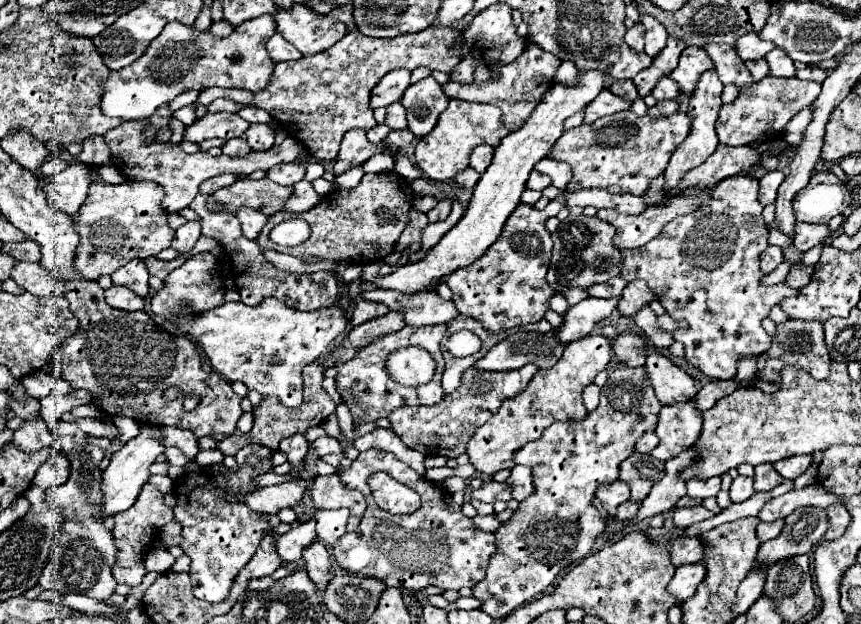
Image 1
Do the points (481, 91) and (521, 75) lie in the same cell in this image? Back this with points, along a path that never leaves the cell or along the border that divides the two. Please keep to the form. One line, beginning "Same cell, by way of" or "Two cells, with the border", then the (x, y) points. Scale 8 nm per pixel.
Same cell, by way of (512, 92)

